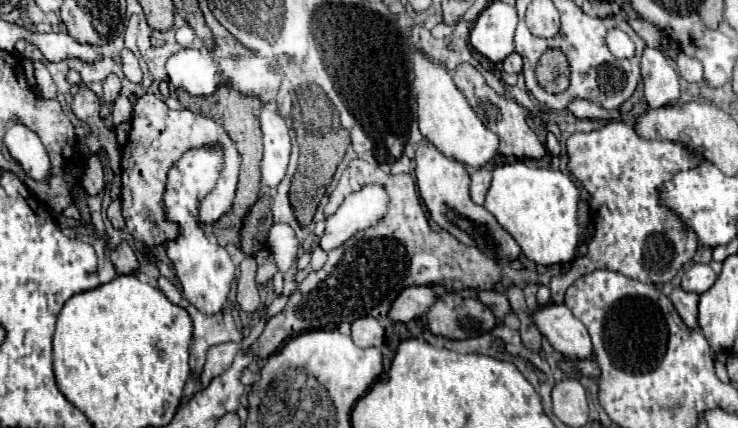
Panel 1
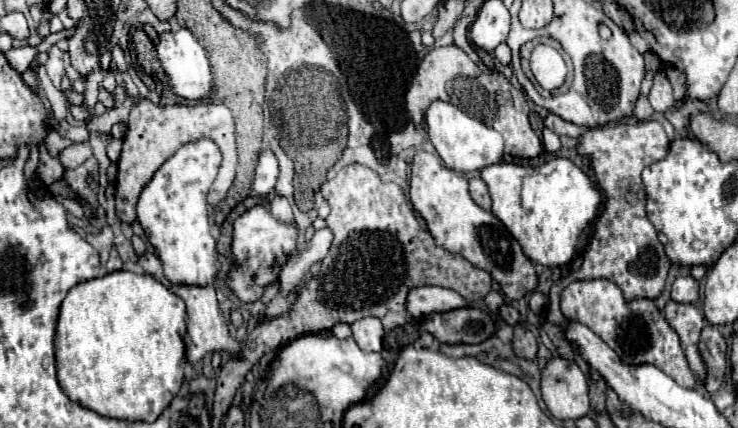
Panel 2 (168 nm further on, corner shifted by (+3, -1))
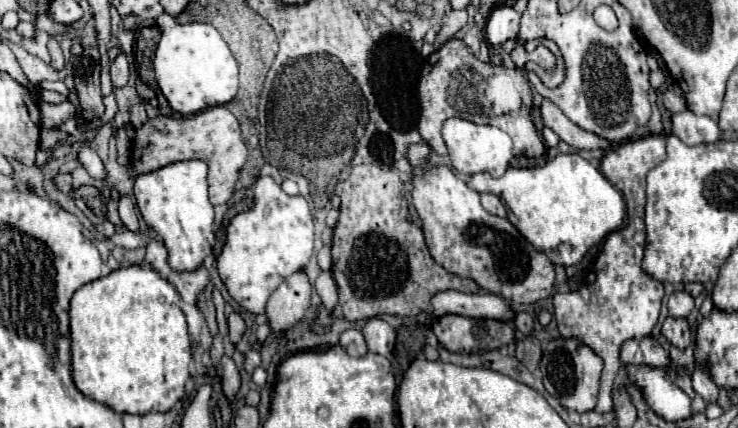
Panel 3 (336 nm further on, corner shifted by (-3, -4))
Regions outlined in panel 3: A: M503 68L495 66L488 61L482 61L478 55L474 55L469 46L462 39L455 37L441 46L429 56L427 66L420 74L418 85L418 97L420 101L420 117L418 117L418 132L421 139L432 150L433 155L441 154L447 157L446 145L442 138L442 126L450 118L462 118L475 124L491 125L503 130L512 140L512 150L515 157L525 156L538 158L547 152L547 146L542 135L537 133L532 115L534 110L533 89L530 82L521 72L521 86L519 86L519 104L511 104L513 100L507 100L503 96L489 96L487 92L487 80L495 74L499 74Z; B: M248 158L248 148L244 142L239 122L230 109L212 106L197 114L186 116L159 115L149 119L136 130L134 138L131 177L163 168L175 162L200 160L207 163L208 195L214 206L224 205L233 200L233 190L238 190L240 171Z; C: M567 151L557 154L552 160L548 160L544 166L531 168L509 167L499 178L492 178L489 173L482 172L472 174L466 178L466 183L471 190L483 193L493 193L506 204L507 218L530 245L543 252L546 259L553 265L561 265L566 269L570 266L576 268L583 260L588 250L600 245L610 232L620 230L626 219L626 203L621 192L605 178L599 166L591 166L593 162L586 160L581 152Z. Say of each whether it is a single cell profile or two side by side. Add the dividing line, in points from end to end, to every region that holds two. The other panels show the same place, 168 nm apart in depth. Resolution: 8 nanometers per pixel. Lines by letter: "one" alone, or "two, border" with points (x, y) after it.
A: one
B: one
C: one

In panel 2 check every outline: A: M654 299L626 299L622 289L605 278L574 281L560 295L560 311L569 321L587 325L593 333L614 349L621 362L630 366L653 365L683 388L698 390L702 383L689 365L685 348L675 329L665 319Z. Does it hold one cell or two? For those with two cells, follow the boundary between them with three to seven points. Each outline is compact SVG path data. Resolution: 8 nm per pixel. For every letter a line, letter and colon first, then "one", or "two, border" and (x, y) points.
A: one

